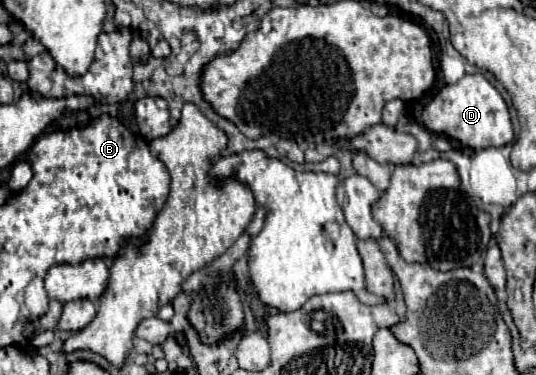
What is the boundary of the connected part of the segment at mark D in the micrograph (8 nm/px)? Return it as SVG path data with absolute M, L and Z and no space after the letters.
M464 76L458 84L444 86L434 100L424 108L422 122L430 132L456 138L472 150L484 150L488 146L506 146L514 140L514 130L508 114L508 106L500 92L482 76Z

